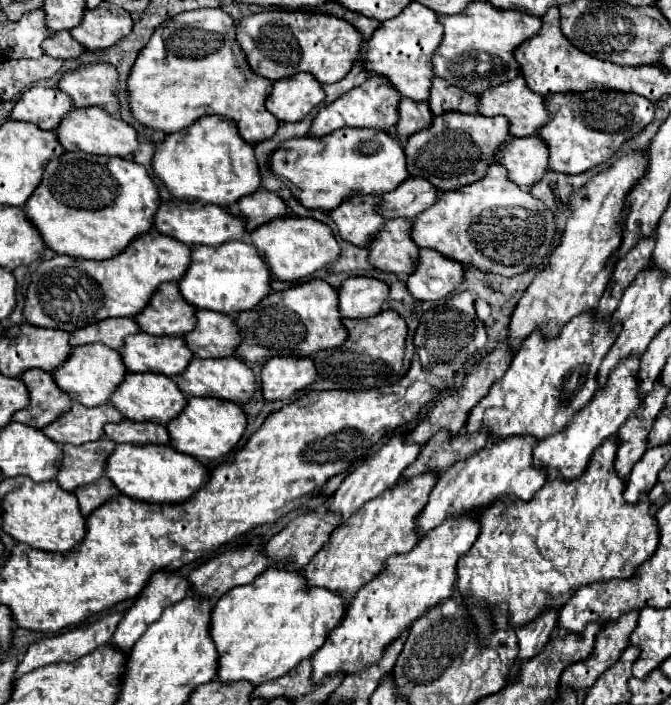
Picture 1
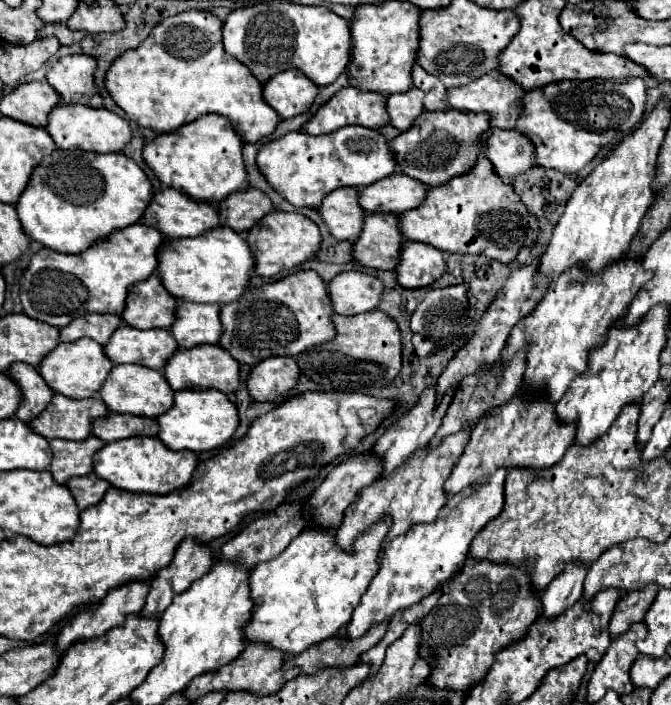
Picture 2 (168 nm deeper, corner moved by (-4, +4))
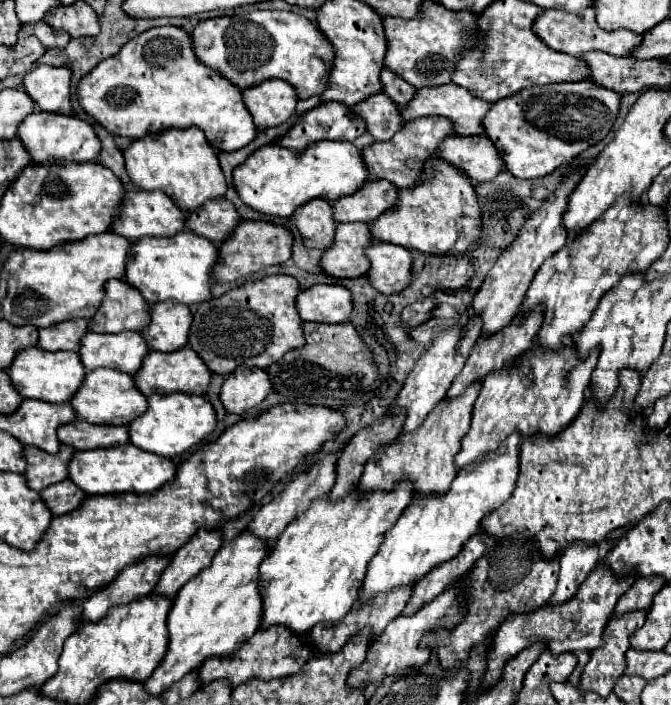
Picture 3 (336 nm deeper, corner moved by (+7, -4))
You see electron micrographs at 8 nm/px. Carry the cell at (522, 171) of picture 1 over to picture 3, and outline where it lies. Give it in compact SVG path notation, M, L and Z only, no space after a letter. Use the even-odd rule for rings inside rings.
M449 136L437 148L437 156L463 170L473 182L489 182L503 170L501 154L487 136Z

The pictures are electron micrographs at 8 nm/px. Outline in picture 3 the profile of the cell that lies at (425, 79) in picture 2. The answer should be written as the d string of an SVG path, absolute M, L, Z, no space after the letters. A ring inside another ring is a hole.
M387 68L381 70L381 86L383 86L381 92L387 94L389 98L393 98L393 102L397 102L397 104L405 104L405 102L409 102L409 98L415 96L415 88Z

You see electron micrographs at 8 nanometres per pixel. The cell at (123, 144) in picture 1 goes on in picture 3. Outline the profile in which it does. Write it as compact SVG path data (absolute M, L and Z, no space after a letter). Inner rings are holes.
M33 112L29 114L19 130L17 138L23 142L27 148L27 154L31 156L33 162L93 162L101 150L101 142L93 130L91 124L79 120L77 116L61 116L61 114L51 114L51 112Z

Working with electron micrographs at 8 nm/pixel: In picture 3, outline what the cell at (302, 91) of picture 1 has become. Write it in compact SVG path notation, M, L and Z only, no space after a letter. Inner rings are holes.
M265 80L261 86L243 90L245 106L249 108L257 130L279 126L295 114L295 88L281 80Z

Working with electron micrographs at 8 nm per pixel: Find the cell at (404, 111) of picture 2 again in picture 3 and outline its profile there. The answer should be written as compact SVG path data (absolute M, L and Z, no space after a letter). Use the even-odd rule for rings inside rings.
M375 94L373 98L367 98L367 102L357 102L357 106L353 106L353 114L361 114L361 118L365 118L367 132L375 140L393 138L401 126L401 116L385 94Z

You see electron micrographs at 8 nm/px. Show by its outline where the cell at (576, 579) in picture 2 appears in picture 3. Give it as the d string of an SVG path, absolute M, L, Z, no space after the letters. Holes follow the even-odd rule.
M569 546L565 548L565 554L561 554L561 570L559 570L559 582L557 590L551 596L551 604L561 604L573 598L581 582L587 578L587 574L597 566L599 562L599 546Z

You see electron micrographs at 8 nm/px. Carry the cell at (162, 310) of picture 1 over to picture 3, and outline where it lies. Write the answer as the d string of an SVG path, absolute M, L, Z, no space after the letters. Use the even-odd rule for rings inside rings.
M107 280L105 298L89 320L89 332L117 334L149 324L149 304L125 280Z

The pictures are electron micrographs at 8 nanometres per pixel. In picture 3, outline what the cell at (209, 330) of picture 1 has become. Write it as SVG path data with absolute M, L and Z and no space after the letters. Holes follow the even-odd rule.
M157 302L149 310L151 322L141 330L147 346L159 352L173 352L187 346L191 328L189 306L177 306L177 302Z

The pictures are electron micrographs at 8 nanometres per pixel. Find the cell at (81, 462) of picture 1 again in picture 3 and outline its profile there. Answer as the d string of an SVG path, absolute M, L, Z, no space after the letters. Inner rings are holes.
M61 444L61 450L57 454L47 454L33 446L23 446L23 450L27 460L27 468L23 476L29 488L41 492L43 488L67 478L67 464L75 452L71 446Z

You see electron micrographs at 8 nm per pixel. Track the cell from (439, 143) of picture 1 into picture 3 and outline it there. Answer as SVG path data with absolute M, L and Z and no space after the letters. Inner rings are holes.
M425 116L425 118L417 118L413 122L403 124L401 130L391 140L373 142L371 146L365 146L361 150L363 162L369 170L369 178L385 178L397 188L413 186L423 170L423 162L435 154L439 142L443 142L447 136L453 136L453 134L455 134L453 124L447 118Z

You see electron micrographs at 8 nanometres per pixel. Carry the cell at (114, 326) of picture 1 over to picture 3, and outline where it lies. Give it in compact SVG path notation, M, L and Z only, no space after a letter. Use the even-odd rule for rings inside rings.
M65 320L61 324L53 324L49 328L39 330L37 346L43 350L79 350L79 342L87 332L85 320Z

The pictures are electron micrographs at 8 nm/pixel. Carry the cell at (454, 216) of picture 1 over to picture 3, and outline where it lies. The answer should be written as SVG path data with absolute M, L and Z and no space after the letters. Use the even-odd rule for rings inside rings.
M441 158L425 162L417 186L399 190L397 196L397 204L369 226L371 236L377 242L391 242L423 254L465 254L481 236L479 204L469 178Z

